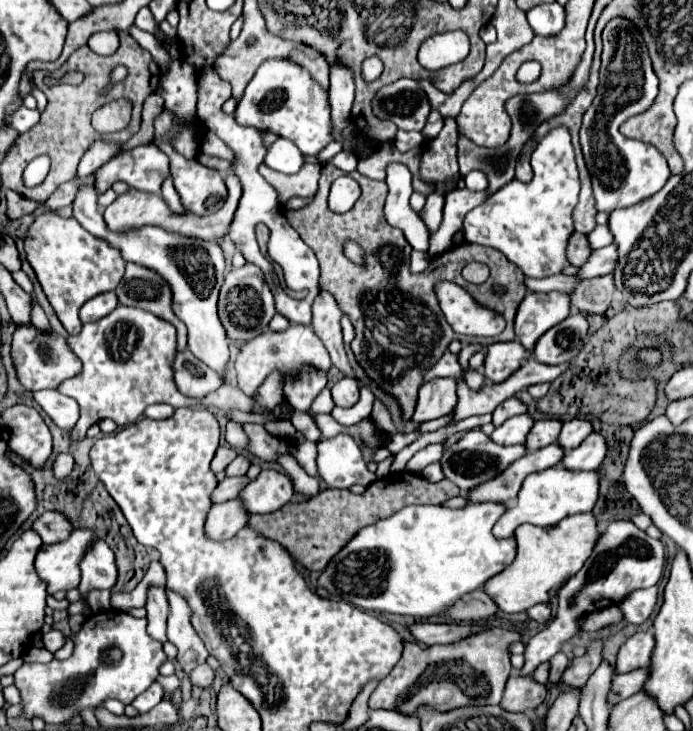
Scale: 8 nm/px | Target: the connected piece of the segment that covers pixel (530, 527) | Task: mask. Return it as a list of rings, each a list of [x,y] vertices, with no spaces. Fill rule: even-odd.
[[[592,512],[568,516],[556,526],[538,528],[534,524],[522,524],[516,528],[516,558],[500,574],[490,578],[484,584],[484,592],[496,602],[500,612],[516,614],[526,612],[538,602],[550,602],[560,586],[576,574],[586,558],[592,554],[592,548],[600,532],[596,528],[596,518]]]

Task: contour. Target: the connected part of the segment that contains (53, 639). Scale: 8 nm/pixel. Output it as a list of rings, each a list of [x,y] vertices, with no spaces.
[[[50,630],[50,632],[46,632],[46,634],[42,636],[42,640],[44,640],[44,648],[46,648],[46,650],[56,652],[56,650],[60,650],[60,648],[64,646],[66,636],[64,636],[62,632],[58,632],[58,630]]]

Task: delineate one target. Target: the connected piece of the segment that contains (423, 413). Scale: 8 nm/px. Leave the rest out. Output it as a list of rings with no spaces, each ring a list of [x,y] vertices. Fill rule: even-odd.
[[[434,378],[420,388],[414,422],[428,422],[440,416],[446,416],[454,410],[458,402],[456,396],[456,378]]]

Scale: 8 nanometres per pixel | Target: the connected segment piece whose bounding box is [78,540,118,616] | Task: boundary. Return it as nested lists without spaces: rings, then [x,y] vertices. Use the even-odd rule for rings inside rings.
[[[104,540],[94,542],[94,546],[86,552],[84,560],[80,562],[82,570],[82,580],[80,580],[80,594],[84,602],[84,616],[90,616],[92,610],[86,604],[86,596],[92,590],[112,590],[118,578],[116,562],[114,562],[114,552],[108,548]]]

